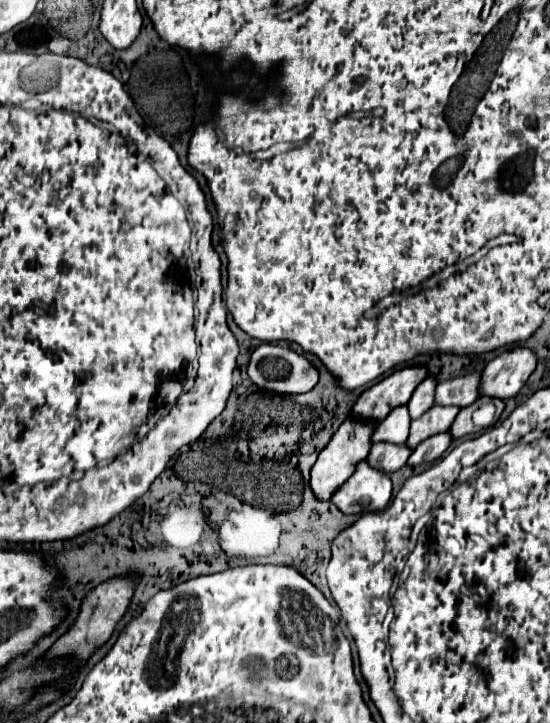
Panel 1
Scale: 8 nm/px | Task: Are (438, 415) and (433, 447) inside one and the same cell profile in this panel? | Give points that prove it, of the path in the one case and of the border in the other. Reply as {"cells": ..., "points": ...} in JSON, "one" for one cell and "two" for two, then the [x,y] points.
{"cells":"two","points":[[413,449],[416,448],[418,444],[424,442],[424,440],[427,440],[432,436],[436,436],[436,434],[448,432]]}

